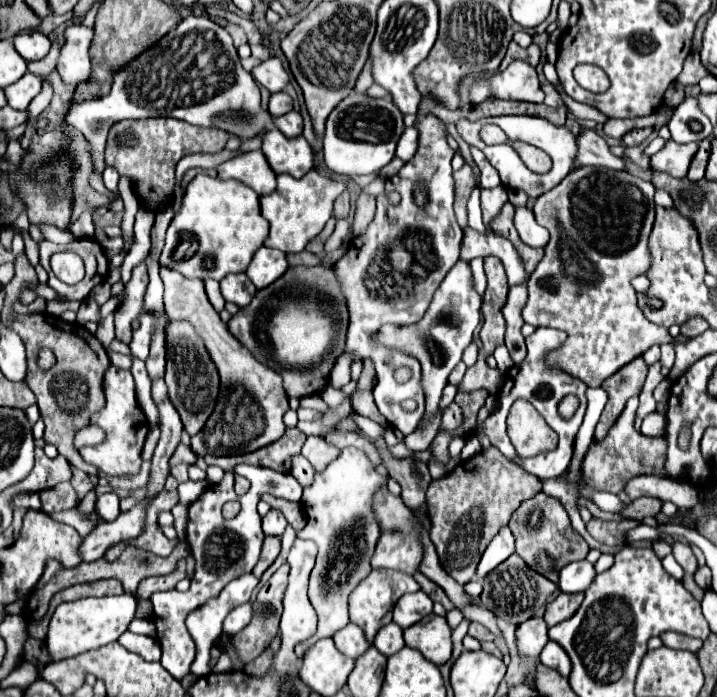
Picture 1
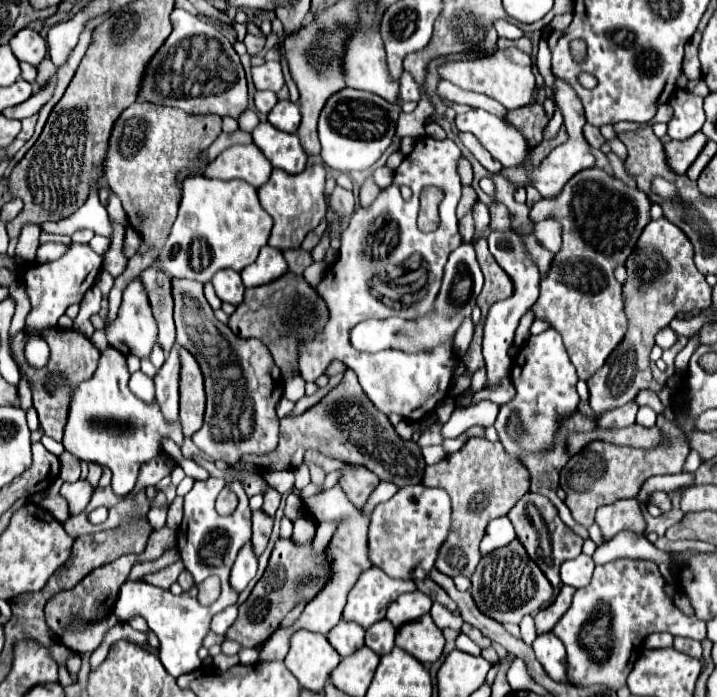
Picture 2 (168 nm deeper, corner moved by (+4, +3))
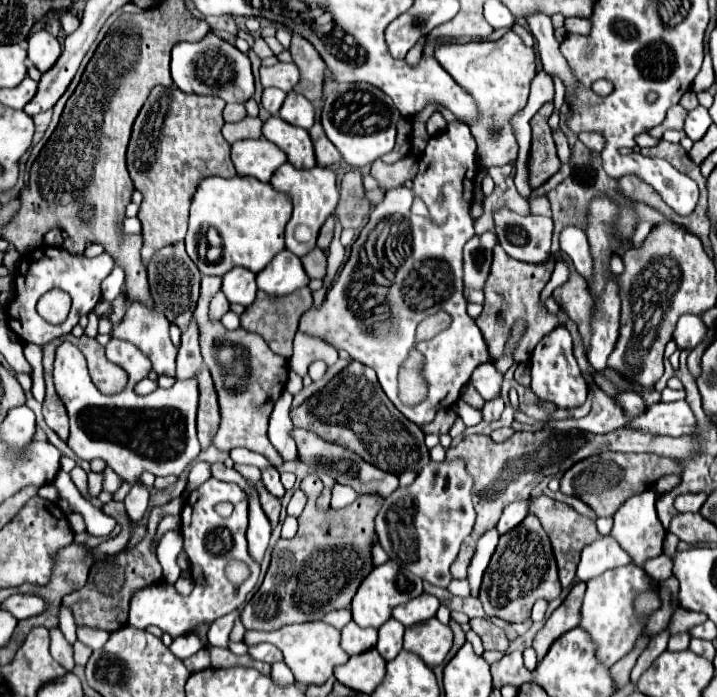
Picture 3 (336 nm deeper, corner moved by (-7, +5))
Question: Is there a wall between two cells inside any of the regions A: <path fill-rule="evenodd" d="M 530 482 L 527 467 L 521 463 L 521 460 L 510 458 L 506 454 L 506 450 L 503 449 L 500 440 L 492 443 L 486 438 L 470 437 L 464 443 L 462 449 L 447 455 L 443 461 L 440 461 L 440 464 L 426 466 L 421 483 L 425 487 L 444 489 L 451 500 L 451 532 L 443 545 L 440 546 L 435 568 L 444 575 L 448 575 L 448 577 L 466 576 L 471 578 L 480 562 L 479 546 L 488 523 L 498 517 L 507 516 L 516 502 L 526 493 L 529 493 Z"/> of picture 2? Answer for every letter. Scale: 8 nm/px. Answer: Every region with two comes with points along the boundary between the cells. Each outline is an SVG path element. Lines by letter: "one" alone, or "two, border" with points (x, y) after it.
A: one

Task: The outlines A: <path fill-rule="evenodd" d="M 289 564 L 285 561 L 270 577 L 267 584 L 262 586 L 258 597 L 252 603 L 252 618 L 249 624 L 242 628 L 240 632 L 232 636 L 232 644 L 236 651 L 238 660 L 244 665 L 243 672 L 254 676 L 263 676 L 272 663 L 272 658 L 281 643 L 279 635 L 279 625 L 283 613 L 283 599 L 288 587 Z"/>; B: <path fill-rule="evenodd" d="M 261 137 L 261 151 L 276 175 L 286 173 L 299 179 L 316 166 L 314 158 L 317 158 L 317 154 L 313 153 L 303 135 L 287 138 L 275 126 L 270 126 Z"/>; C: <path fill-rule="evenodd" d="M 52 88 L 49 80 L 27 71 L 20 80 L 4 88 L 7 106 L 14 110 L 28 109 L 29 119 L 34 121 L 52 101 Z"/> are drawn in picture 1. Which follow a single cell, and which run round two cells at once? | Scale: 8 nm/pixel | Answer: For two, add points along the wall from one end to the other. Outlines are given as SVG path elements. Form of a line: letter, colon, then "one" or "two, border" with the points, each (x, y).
A: two, border (278, 635), (273, 638), (264, 651), (244, 665)
B: one
C: two, border (42, 78), (41, 87), (29, 102), (27, 108)

